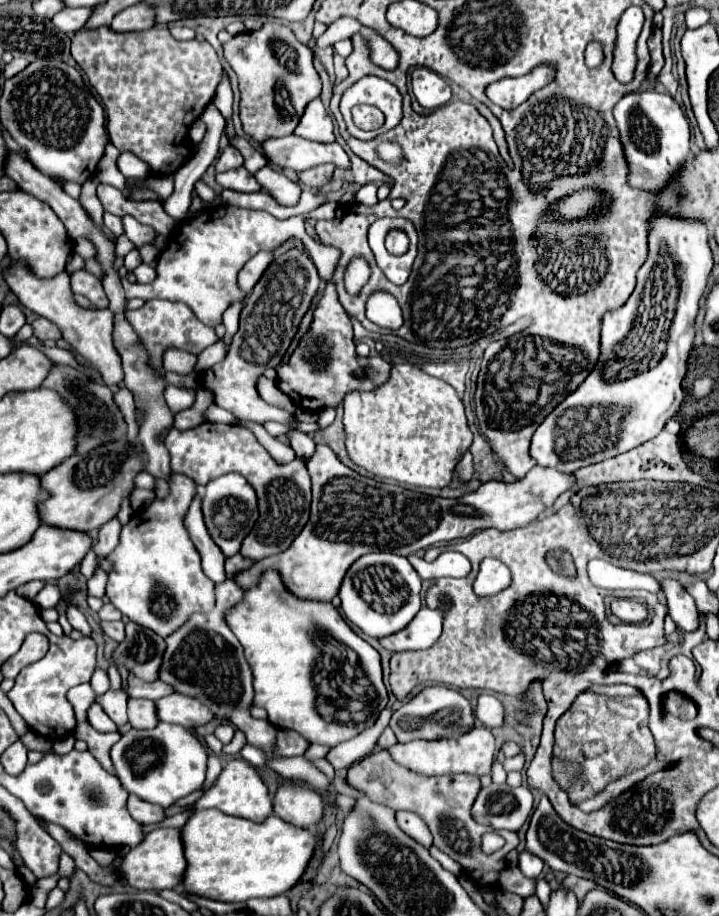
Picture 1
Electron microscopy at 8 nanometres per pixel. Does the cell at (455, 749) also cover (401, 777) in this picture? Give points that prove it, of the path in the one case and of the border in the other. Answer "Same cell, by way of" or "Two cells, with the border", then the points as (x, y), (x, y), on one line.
Two cells, with the border (388, 749), (389, 754), (398, 765), (404, 766), (410, 771), (416, 771), (417, 774), (442, 776), (465, 773), (480, 777)

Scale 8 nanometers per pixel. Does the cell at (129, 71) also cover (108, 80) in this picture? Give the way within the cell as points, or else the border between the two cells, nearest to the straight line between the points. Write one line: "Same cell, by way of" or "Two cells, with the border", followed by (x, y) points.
Same cell, by way of (118, 75)

